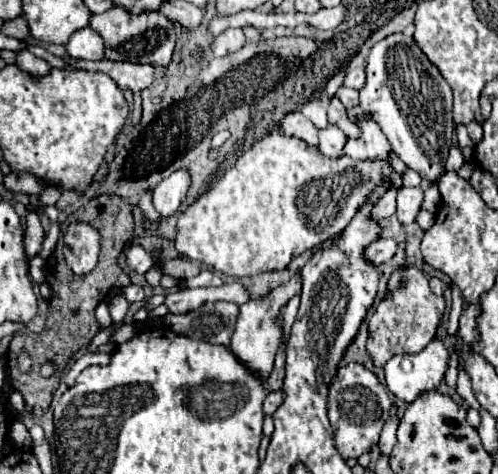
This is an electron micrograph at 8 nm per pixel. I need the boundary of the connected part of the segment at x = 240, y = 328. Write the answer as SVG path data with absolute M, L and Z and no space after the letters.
M296 273L288 283L280 285L278 289L274 289L266 299L262 299L262 301L250 299L248 303L244 303L240 307L240 315L238 315L238 321L236 321L236 331L232 335L230 351L234 353L234 357L250 373L254 373L256 377L260 377L262 381L266 381L270 377L272 367L274 367L274 355L276 355L276 349L280 345L280 329L276 325L280 309L290 301L290 297L300 289L300 285L302 285L300 283L300 273Z

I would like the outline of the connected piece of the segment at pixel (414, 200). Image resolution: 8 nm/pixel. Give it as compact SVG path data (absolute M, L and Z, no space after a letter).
M400 187L396 197L396 217L402 225L414 223L422 205L422 189L420 187Z

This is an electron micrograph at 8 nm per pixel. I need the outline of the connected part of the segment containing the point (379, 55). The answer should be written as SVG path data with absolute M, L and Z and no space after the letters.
M394 33L372 47L366 65L366 85L360 91L360 107L366 117L380 125L392 151L406 167L436 185L438 177L444 173L452 145L452 89L412 37Z

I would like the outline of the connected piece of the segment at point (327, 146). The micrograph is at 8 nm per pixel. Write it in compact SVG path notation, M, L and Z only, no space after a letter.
M328 125L328 127L322 129L318 135L320 135L320 145L318 145L318 149L320 149L326 157L338 159L338 157L344 155L342 149L344 149L344 145L346 145L346 135L344 135L338 127Z

